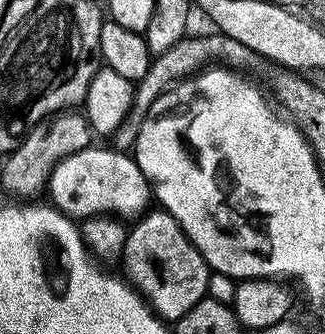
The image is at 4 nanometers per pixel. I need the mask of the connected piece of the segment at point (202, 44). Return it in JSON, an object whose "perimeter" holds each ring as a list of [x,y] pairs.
{"perimeter":[[[223,33],[208,34],[207,37],[191,37],[186,35],[173,44],[167,52],[158,55],[150,63],[147,76],[141,78],[136,83],[132,107],[135,109],[135,112],[138,112],[138,117],[144,117],[154,100],[164,93],[164,90],[167,88],[165,80],[169,81],[169,78],[173,80],[173,76],[183,74],[183,72],[188,72],[189,74],[189,70],[193,71],[193,68],[199,66],[199,64],[209,66],[218,63],[222,69],[232,72],[246,72],[245,70],[262,65],[262,62],[263,59],[253,52],[251,48]]]}

